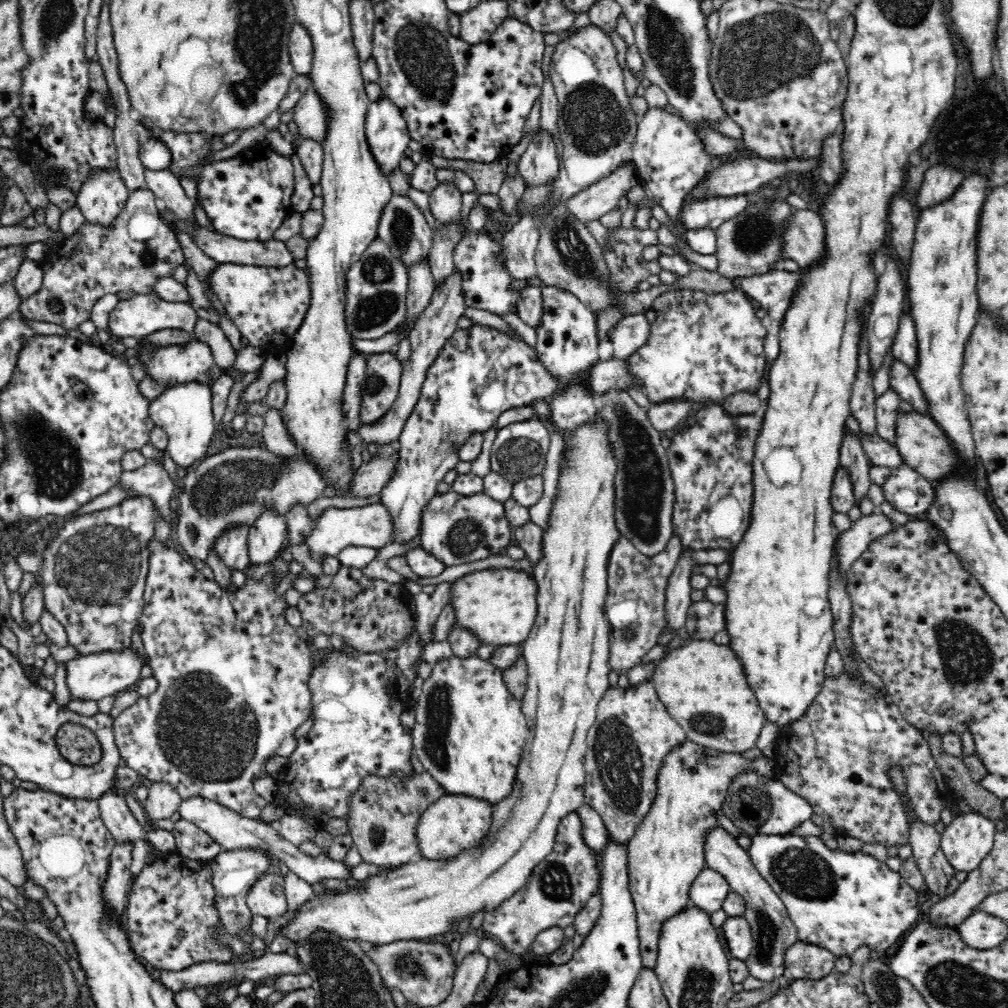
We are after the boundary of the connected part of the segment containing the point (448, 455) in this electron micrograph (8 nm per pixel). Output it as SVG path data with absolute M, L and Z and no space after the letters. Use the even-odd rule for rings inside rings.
M475 324L469 329L458 330L447 340L428 371L428 380L422 386L419 401L406 421L405 429L398 440L398 462L392 476L379 492L379 501L388 510L392 520L392 536L388 543L411 544L419 534L420 520L428 501L437 494L436 486L444 480L446 473L454 469L458 455L452 446L462 444L472 432L485 433L492 429L496 418L510 408L532 405L538 398L548 398L560 390L555 380L539 362L537 352L522 339L512 339L488 326Z

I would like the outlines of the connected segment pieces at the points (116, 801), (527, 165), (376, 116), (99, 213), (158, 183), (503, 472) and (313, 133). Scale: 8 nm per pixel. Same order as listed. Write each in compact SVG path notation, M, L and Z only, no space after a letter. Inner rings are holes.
M118 790L104 793L96 801L101 819L117 842L135 843L136 840L147 838L148 828L142 826L132 815L130 808L126 805L126 799Z
M538 130L517 163L517 168L526 188L539 187L556 180L559 175L559 164L554 139L548 132Z
M381 95L379 101L368 106L364 134L372 158L388 179L399 169L399 164L406 157L404 150L411 141L400 109L388 97Z
M96 169L77 194L77 204L86 223L110 228L128 200L131 191L118 169Z
M145 169L145 179L148 189L155 194L155 204L159 208L169 208L185 222L195 220L195 200L184 193L177 175L168 169L161 171Z
M539 418L508 424L496 432L491 446L491 470L512 484L528 477L542 475L549 442L550 434Z
M310 77L310 84L308 84L308 88L306 88L306 90L304 90L304 94L300 96L298 102L293 107L293 112L292 112L292 120L294 121L294 123L298 128L301 138L314 140L323 146L323 142L326 140L327 137L330 115L331 112L329 112L327 104L325 104L325 102L321 99L319 92L313 87L313 82L311 82L311 77Z

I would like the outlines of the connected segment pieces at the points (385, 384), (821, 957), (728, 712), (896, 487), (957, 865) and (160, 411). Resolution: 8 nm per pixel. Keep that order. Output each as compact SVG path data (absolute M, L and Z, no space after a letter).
M389 351L367 356L368 370L362 383L360 424L376 422L391 409L399 393L403 366Z
M796 941L784 952L784 972L794 980L827 977L837 958L824 947Z
M691 640L688 646L672 649L656 662L650 680L670 717L680 724L691 742L702 747L728 753L746 752L755 746L767 722L746 682L742 663L729 644Z
M904 462L891 468L881 489L885 500L907 515L926 512L930 502L934 502L932 482Z
M980 813L956 814L941 835L941 850L956 872L971 873L992 851L995 821Z
M199 382L168 387L160 396L150 401L148 417L166 431L167 452L177 467L188 470L196 460L204 460L206 450L214 434L214 414L212 413L212 394L210 387Z

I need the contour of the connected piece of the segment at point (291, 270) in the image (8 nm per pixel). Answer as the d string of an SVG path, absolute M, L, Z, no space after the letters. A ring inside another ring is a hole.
M295 262L284 267L220 263L210 276L209 287L250 345L286 351L312 306L311 284L307 270L301 270Z

